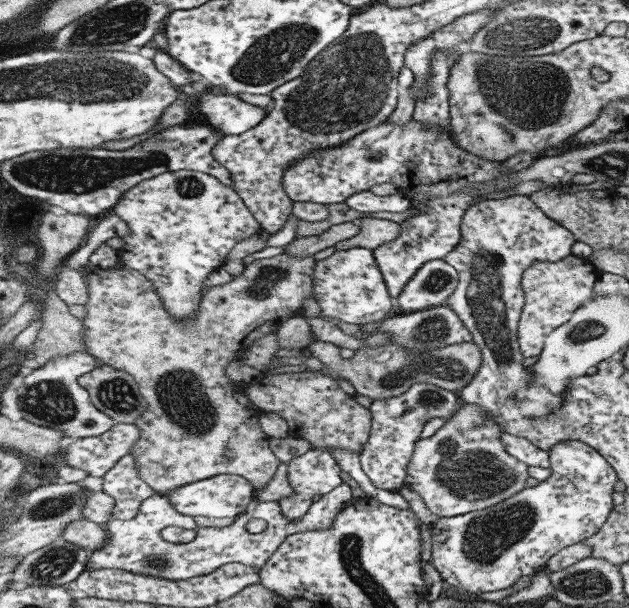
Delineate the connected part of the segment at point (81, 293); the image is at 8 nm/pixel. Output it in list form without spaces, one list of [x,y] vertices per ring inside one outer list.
[[[63,266],[56,276],[53,287],[56,294],[67,304],[84,304],[88,300],[86,269],[68,269]]]

